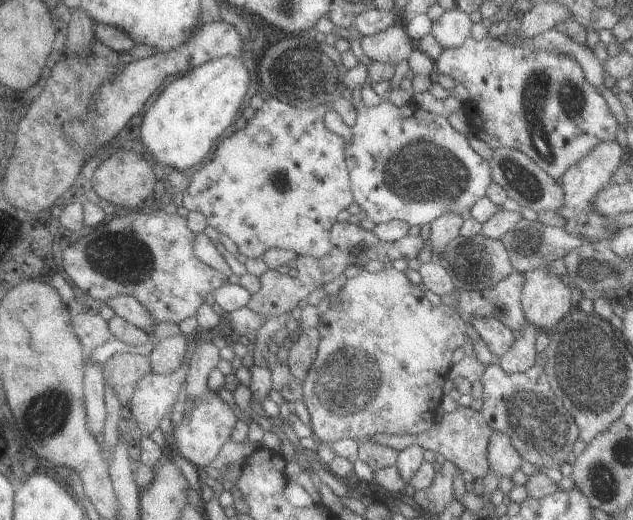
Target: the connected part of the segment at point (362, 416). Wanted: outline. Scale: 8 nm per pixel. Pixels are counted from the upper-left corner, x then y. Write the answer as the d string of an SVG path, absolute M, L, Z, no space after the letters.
M384 267L377 273L370 273L364 269L358 269L358 275L348 279L340 291L337 293L339 304L330 306L324 313L318 316L317 329L319 342L317 352L312 360L309 370L306 372L306 377L303 379L301 389L301 402L306 406L307 413L310 417L309 426L313 428L312 436L318 439L319 442L333 442L340 438L362 438L374 434L412 434L416 435L426 431L434 422L435 409L438 407L441 395L449 386L445 375L451 366L450 358L452 351L457 347L463 347L466 339L466 324L460 319L454 308L444 304L432 305L424 297L423 291L418 288L418 285L411 283L404 272L399 272L395 268Z

